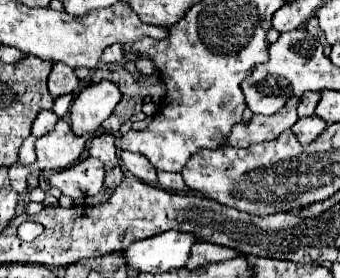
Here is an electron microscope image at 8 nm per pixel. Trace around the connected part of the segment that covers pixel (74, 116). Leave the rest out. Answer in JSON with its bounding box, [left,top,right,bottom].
[70,80,122,134]

